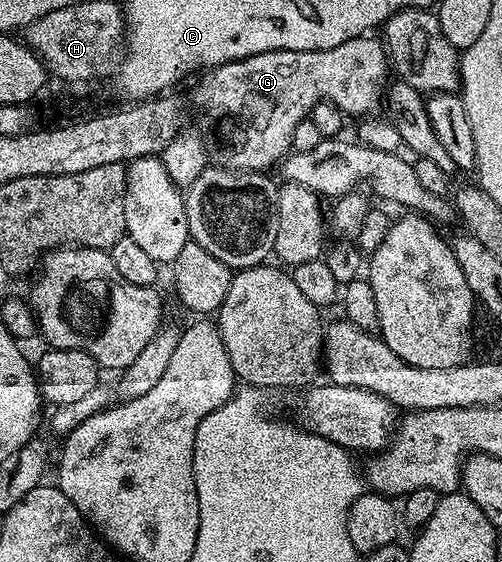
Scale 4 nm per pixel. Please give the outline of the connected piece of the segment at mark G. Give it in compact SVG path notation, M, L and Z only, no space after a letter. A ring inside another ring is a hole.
M366 35L347 39L347 43L323 51L267 51L251 55L226 65L215 65L202 77L205 78L193 93L193 105L201 109L207 124L214 125L220 164L227 169L265 173L289 156L293 147L291 135L298 123L308 118L315 103L330 101L350 118L365 119L376 114L373 112L382 108L386 96L391 62L384 44L373 35Z

